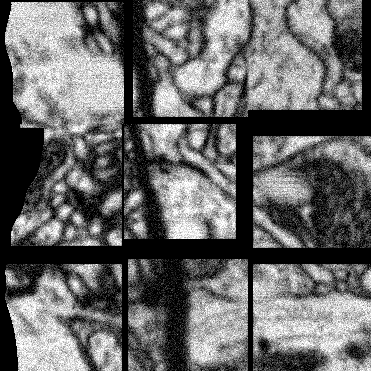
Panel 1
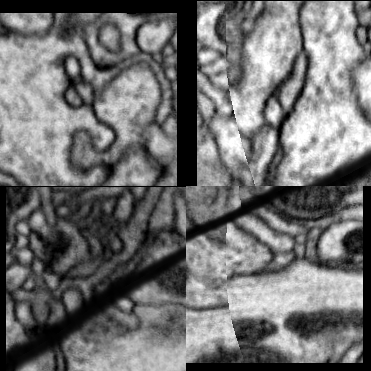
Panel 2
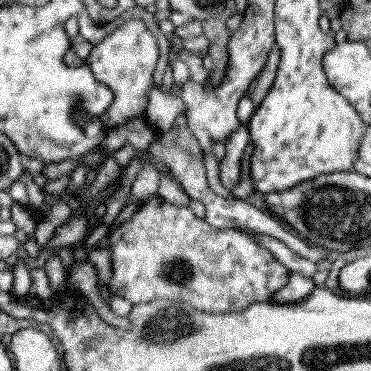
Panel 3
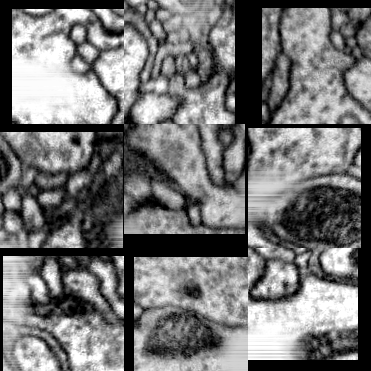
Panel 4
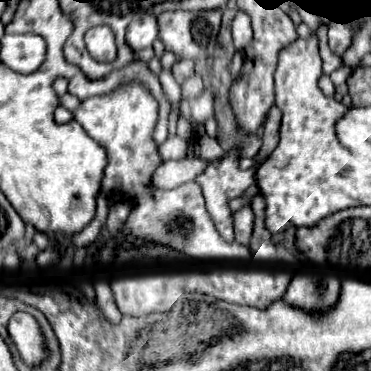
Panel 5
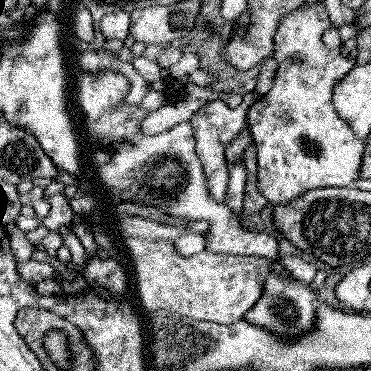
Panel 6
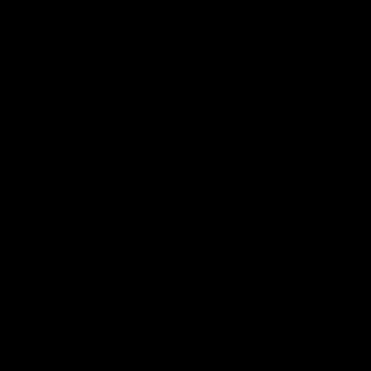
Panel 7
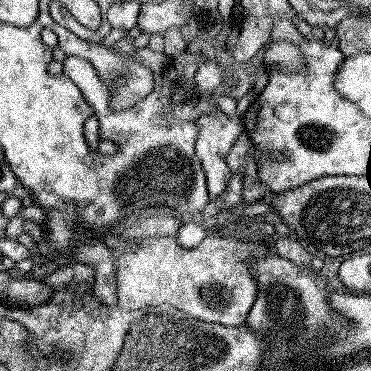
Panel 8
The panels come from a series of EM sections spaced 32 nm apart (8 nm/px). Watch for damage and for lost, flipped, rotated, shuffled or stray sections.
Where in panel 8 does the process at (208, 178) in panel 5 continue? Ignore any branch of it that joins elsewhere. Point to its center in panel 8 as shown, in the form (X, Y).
(217, 134)

